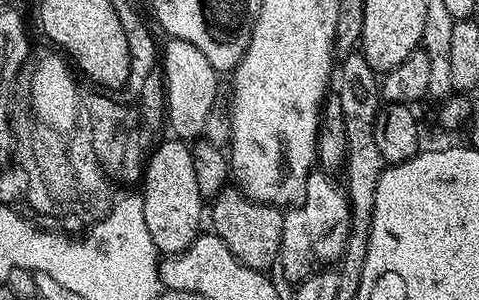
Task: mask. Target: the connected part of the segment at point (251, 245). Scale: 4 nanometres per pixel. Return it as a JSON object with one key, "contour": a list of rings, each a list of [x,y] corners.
{"contour":[[[228,188],[216,194],[210,203],[209,226],[211,222],[210,229],[219,235],[219,239],[227,245],[229,252],[233,252],[233,256],[237,256],[237,260],[241,260],[241,264],[267,272],[279,261],[283,215],[284,211],[274,204],[254,202],[242,190]]]}

